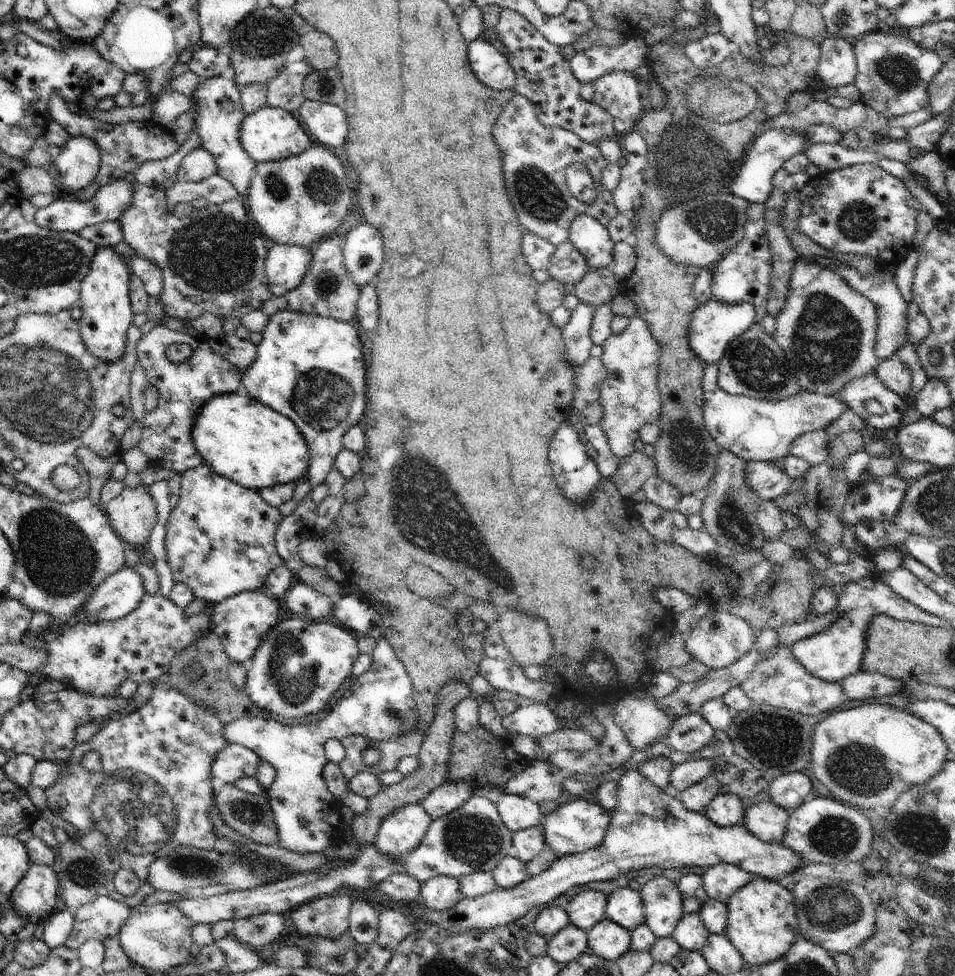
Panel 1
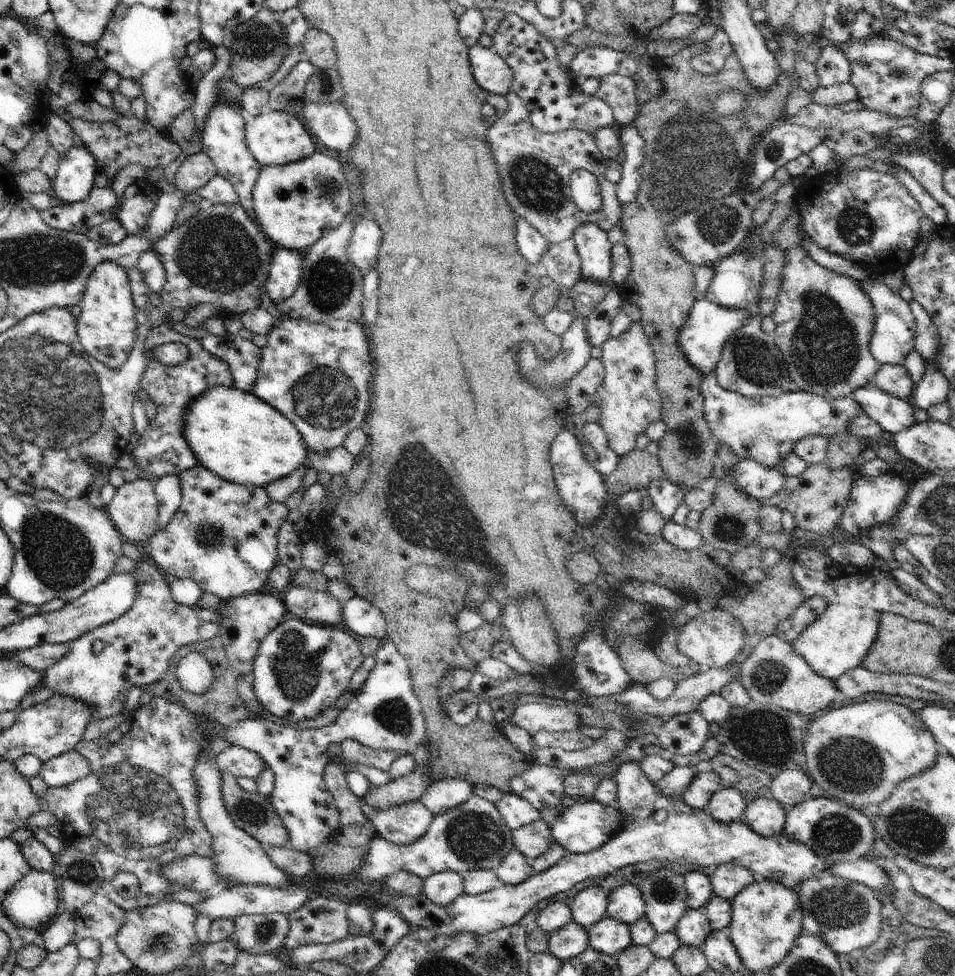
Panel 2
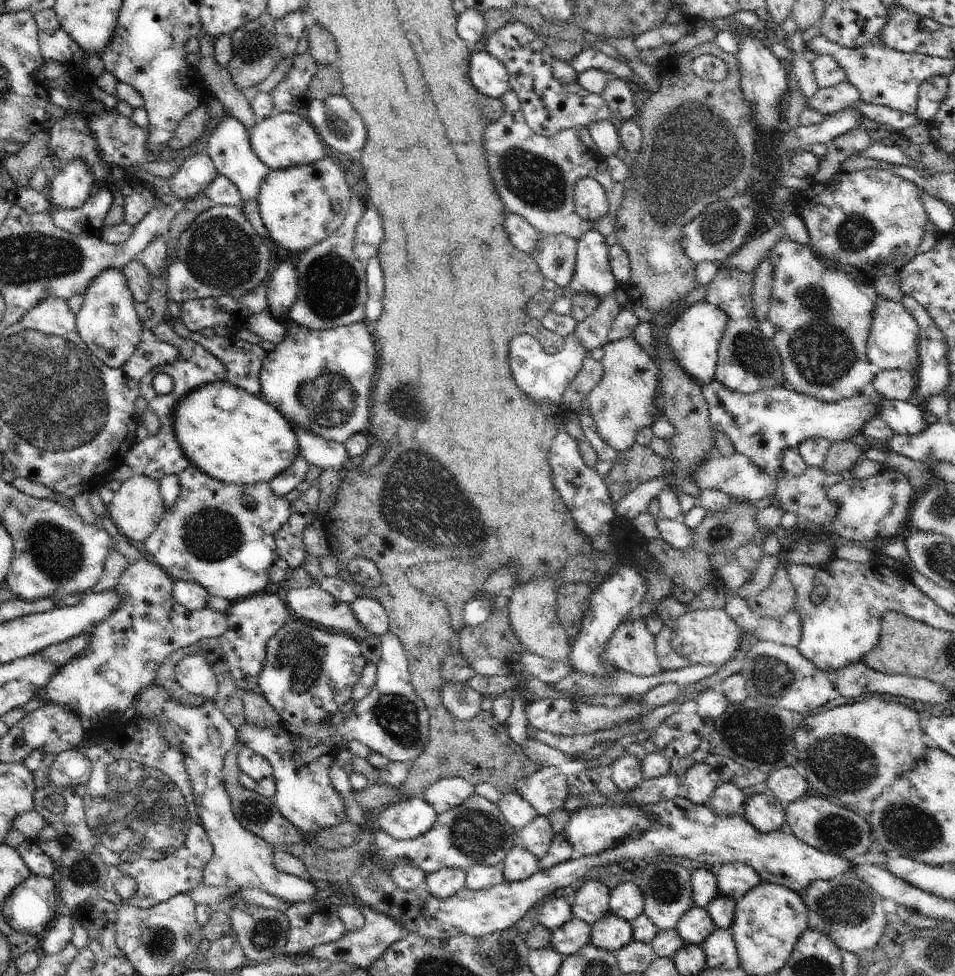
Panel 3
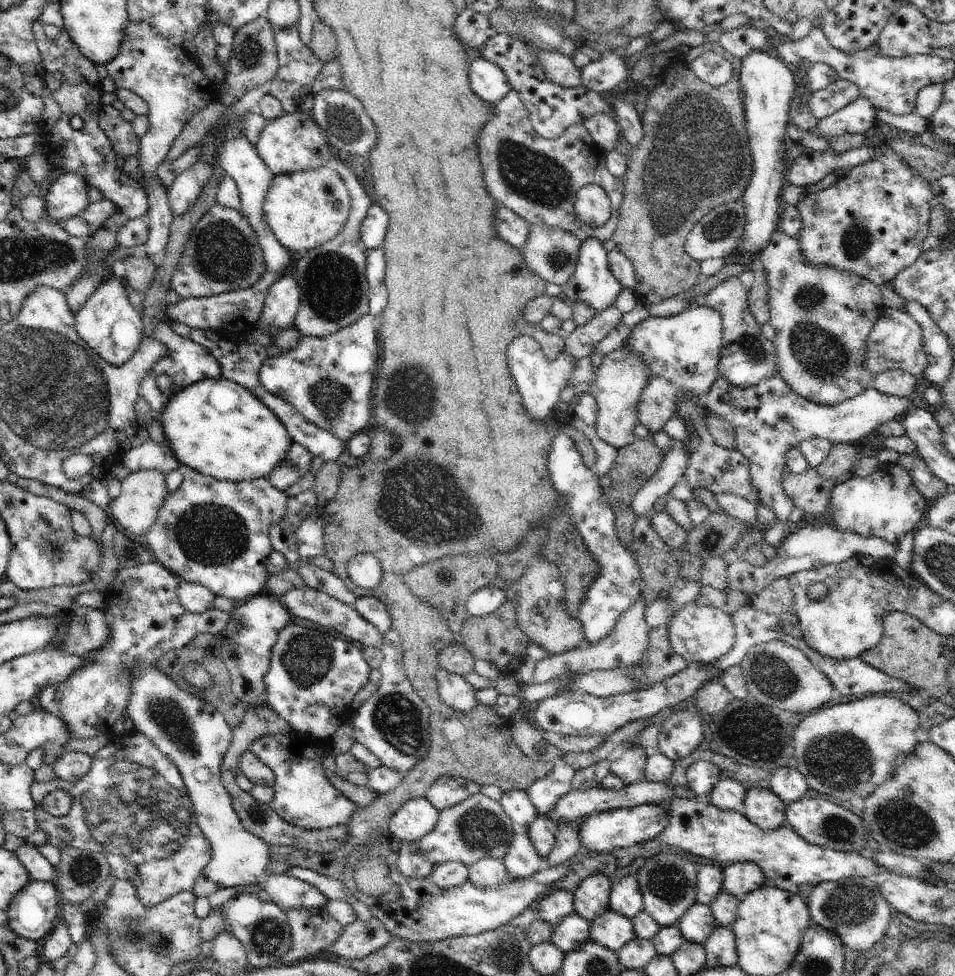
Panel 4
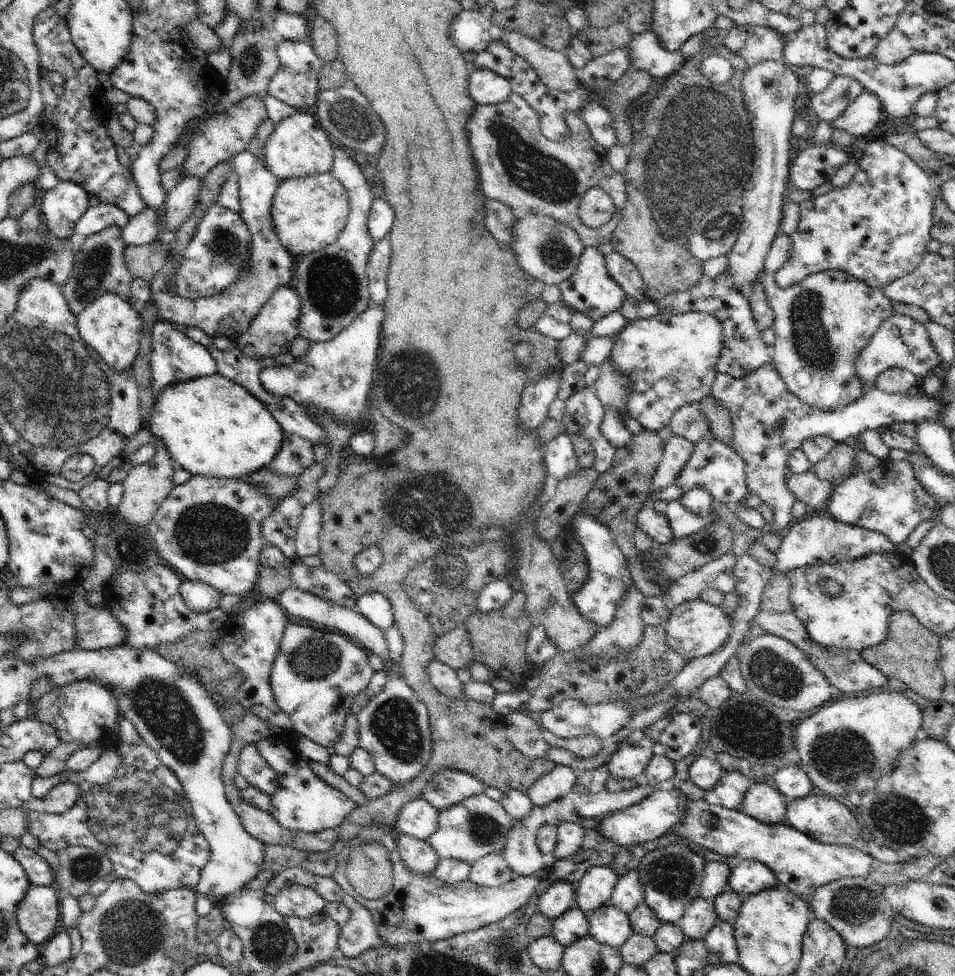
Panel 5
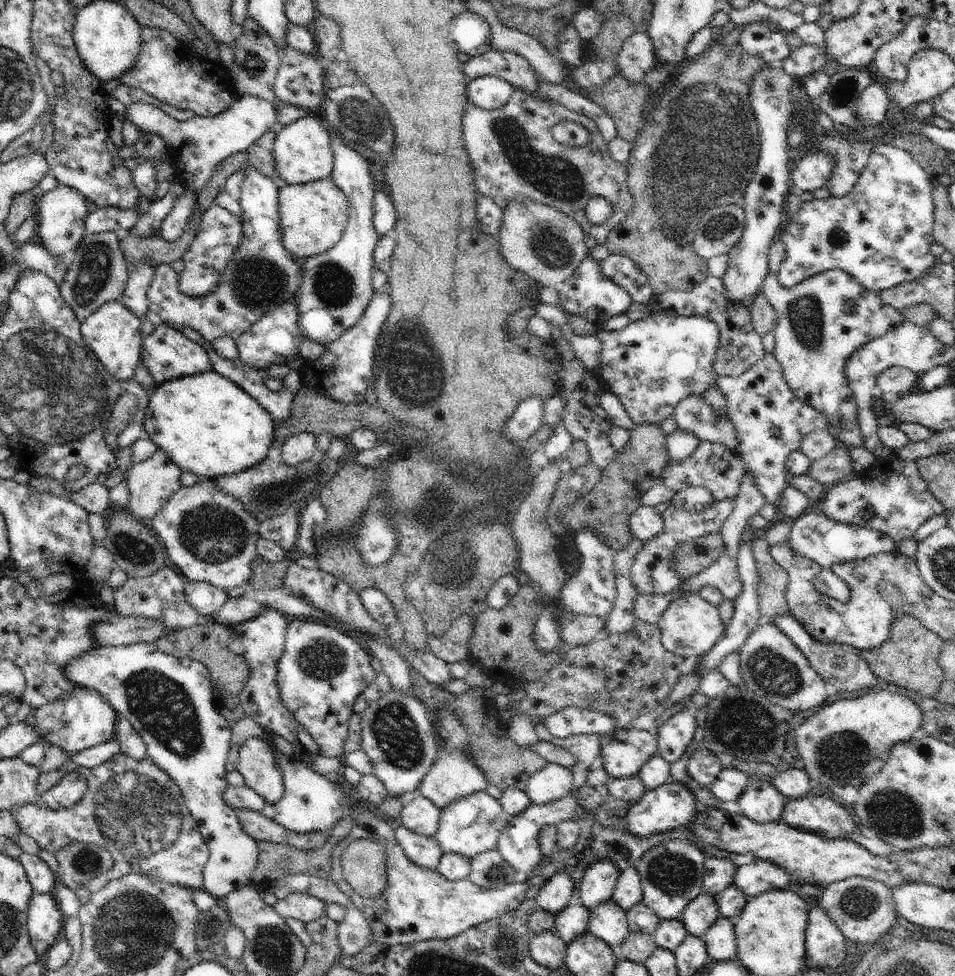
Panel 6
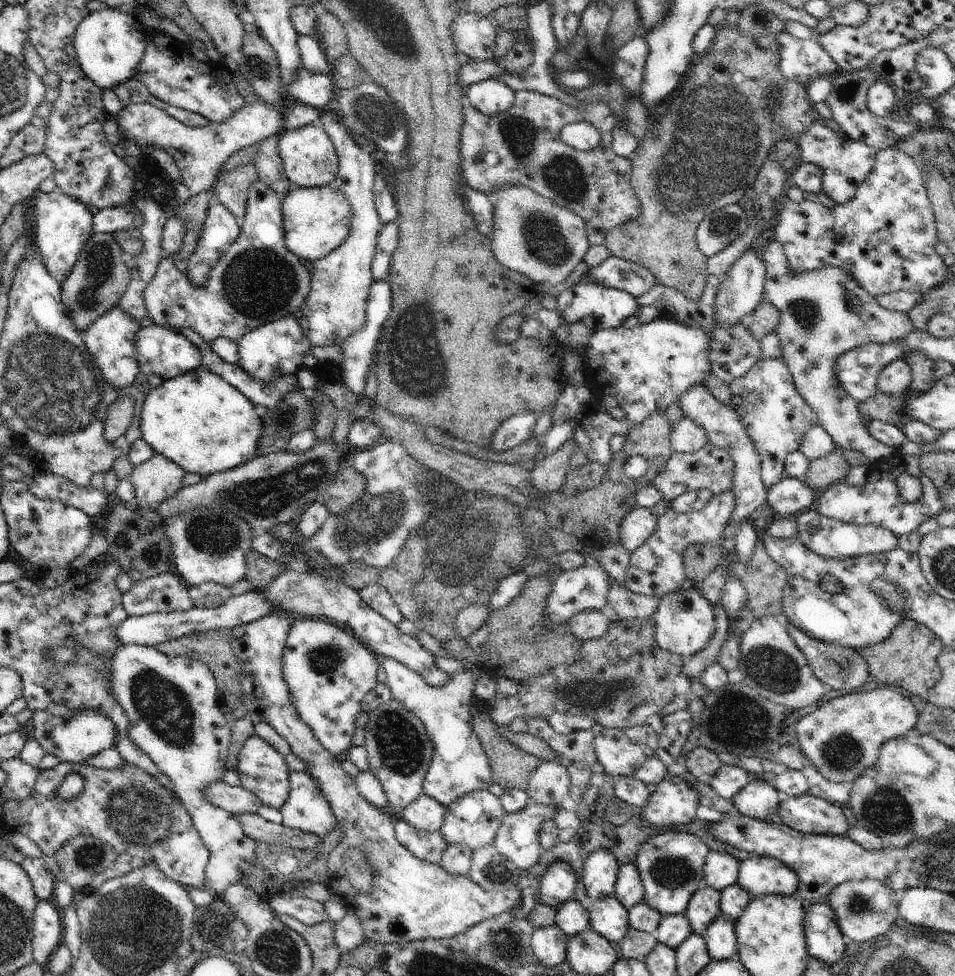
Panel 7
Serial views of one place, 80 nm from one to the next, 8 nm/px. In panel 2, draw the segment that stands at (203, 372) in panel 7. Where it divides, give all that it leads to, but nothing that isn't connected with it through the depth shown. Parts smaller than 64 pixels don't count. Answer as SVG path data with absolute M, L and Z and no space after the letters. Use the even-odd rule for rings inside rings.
M220 385L195 398L184 417L183 435L196 460L216 476L244 486L268 486L307 464L304 437L296 426L251 390Z

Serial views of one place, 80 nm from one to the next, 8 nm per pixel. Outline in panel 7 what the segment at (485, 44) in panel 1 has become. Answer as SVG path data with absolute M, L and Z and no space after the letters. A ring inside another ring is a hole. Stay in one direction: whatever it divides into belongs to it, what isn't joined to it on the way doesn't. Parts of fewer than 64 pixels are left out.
M496 78L471 84L466 94L471 105L486 116L506 112L515 101L515 90Z

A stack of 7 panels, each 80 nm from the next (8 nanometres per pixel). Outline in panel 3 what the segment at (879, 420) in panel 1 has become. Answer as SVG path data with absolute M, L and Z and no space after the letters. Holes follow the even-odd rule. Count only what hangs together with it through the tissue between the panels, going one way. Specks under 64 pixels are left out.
M883 397L877 416L882 417L896 435L912 436L919 435L931 425L924 419L924 411L924 406Z

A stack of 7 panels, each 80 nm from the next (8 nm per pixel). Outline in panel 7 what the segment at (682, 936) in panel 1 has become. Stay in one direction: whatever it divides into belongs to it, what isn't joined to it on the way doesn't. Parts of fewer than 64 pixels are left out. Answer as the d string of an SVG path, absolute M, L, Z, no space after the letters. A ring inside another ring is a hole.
M703 884L689 900L684 914L688 917L696 935L703 935L705 930L721 915L722 893L708 884Z

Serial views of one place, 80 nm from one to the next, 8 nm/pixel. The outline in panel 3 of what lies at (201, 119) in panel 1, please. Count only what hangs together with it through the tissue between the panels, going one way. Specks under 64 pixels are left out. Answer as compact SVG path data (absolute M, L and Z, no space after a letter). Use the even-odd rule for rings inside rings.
M236 117L225 118L224 121L218 126L215 132L212 134L209 139L208 146L205 151L214 166L217 168L217 171L220 175L227 176L230 181L236 185L236 188L239 190L241 196L241 209L244 214L248 217L248 220L252 223L254 230L264 239L272 249L272 266L278 264L282 260L283 254L278 249L276 249L276 244L270 238L270 234L266 225L261 219L261 214L259 211L259 194L261 186L265 181L265 178L268 176L268 173L271 171L269 166L266 166L259 158L258 155L254 152L252 148L248 130L236 119Z

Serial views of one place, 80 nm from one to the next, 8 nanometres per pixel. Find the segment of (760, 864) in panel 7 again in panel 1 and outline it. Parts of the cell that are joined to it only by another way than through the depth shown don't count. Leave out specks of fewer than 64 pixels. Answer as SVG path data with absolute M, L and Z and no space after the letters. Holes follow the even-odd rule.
M718 863L701 875L709 899L727 903L730 897L750 882L750 873L730 863Z

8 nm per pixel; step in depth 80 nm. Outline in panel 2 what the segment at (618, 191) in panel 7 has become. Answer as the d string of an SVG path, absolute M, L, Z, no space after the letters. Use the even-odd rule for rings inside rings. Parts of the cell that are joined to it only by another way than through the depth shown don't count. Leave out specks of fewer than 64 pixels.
M512 90L505 97L509 102L508 110L488 130L486 140L492 148L502 190L512 210L526 218L534 229L547 238L548 244L569 239L584 223L597 224L607 234L619 223L623 208L617 195L617 184L612 184L606 178L607 160L597 147L593 135L578 129L540 132L530 122L524 101ZM578 169L591 172L599 180L603 207L598 212L582 212L572 200L571 174Z

